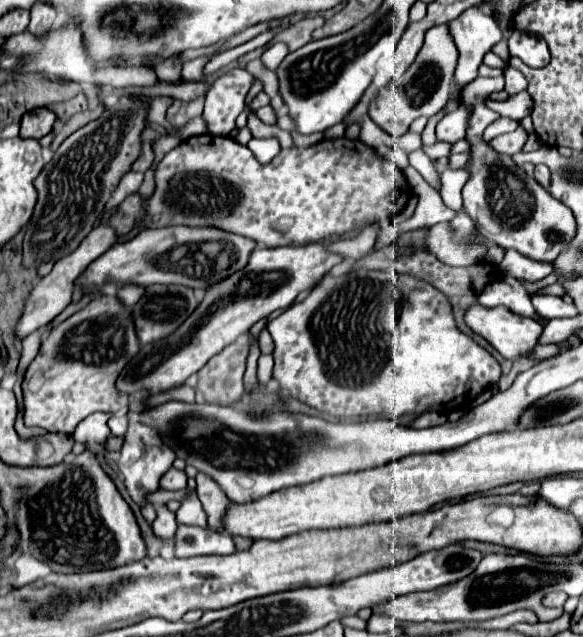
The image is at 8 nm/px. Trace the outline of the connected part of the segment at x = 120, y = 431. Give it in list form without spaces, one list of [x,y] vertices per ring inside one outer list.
[[[112,416],[108,420],[108,426],[114,436],[124,436],[128,430],[128,416]]]

